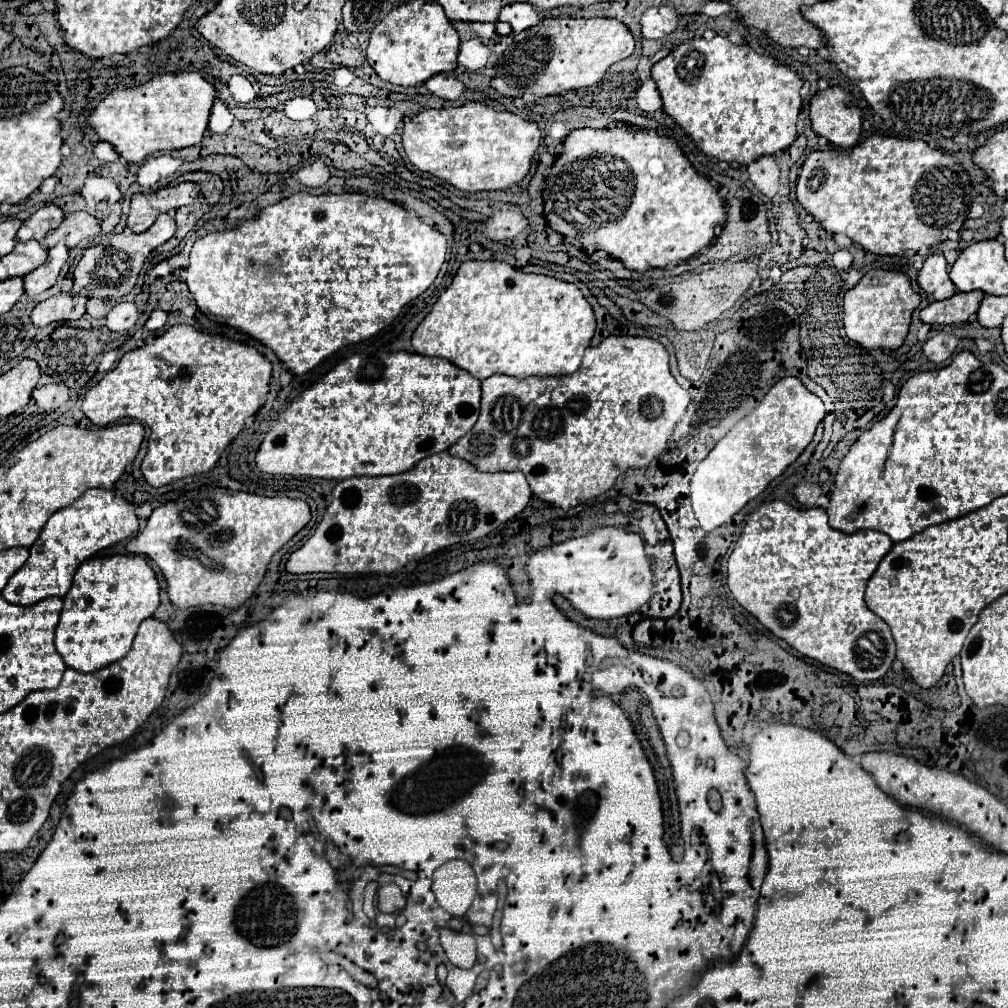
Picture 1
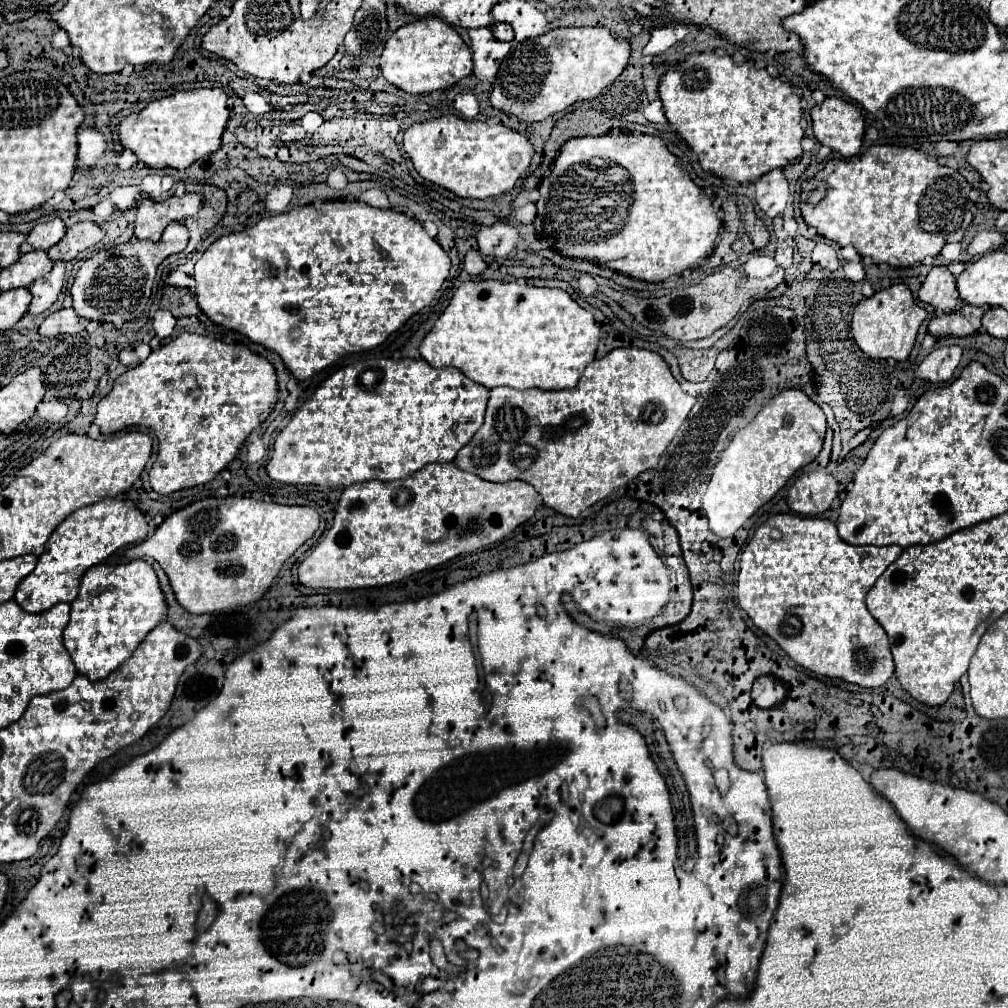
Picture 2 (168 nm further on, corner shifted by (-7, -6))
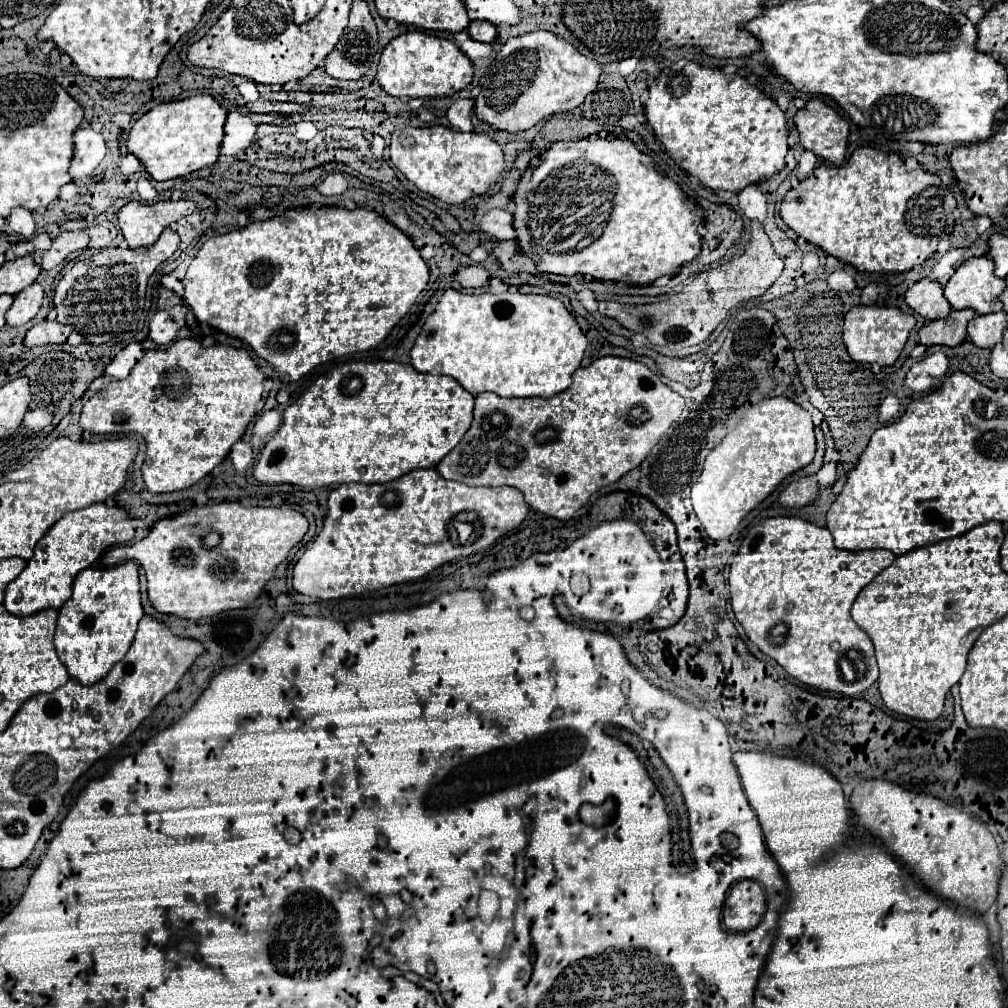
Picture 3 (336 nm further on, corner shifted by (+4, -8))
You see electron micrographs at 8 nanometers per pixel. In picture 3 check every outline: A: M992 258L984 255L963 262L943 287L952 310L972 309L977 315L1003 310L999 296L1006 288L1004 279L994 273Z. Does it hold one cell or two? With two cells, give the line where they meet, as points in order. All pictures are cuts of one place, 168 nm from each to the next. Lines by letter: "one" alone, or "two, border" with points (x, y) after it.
A: one

